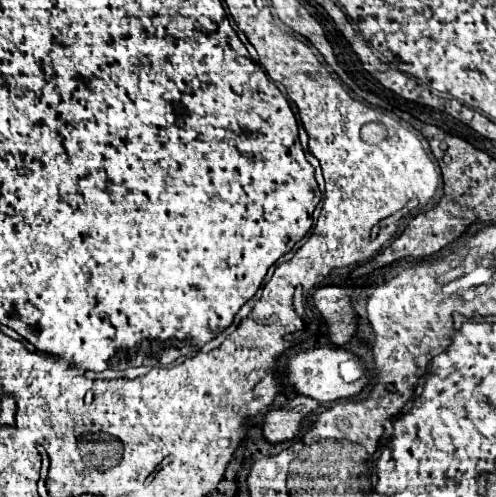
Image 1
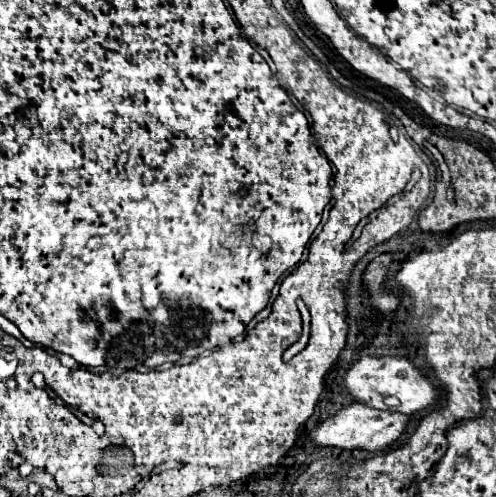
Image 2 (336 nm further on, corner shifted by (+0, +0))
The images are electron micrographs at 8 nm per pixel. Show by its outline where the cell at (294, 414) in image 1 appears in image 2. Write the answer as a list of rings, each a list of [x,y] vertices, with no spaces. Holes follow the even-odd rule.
[[[350,404],[346,408],[342,408],[340,412],[336,412],[334,416],[326,418],[324,422],[320,422],[314,430],[308,432],[310,440],[314,440],[316,444],[324,444],[324,446],[340,446],[340,448],[362,448],[362,450],[384,450],[386,446],[390,446],[394,440],[400,438],[400,434],[404,432],[408,424],[408,416],[400,414],[400,412],[386,412],[386,410],[376,410],[364,404]]]

